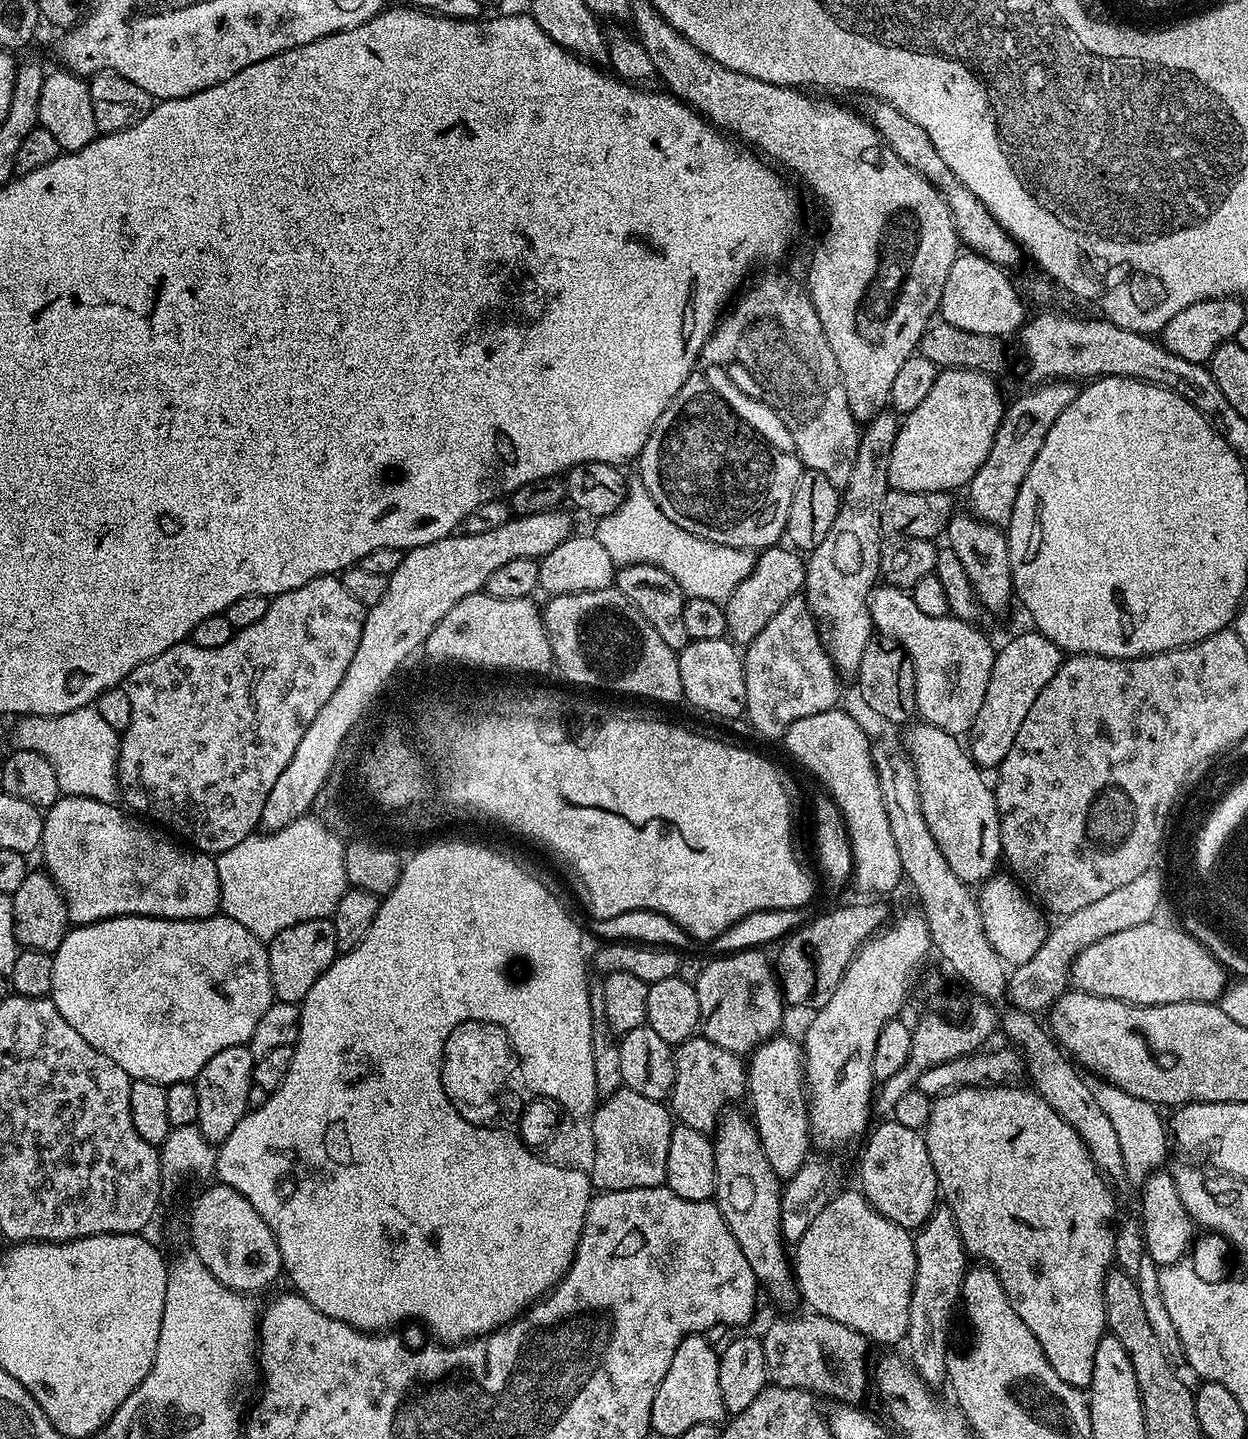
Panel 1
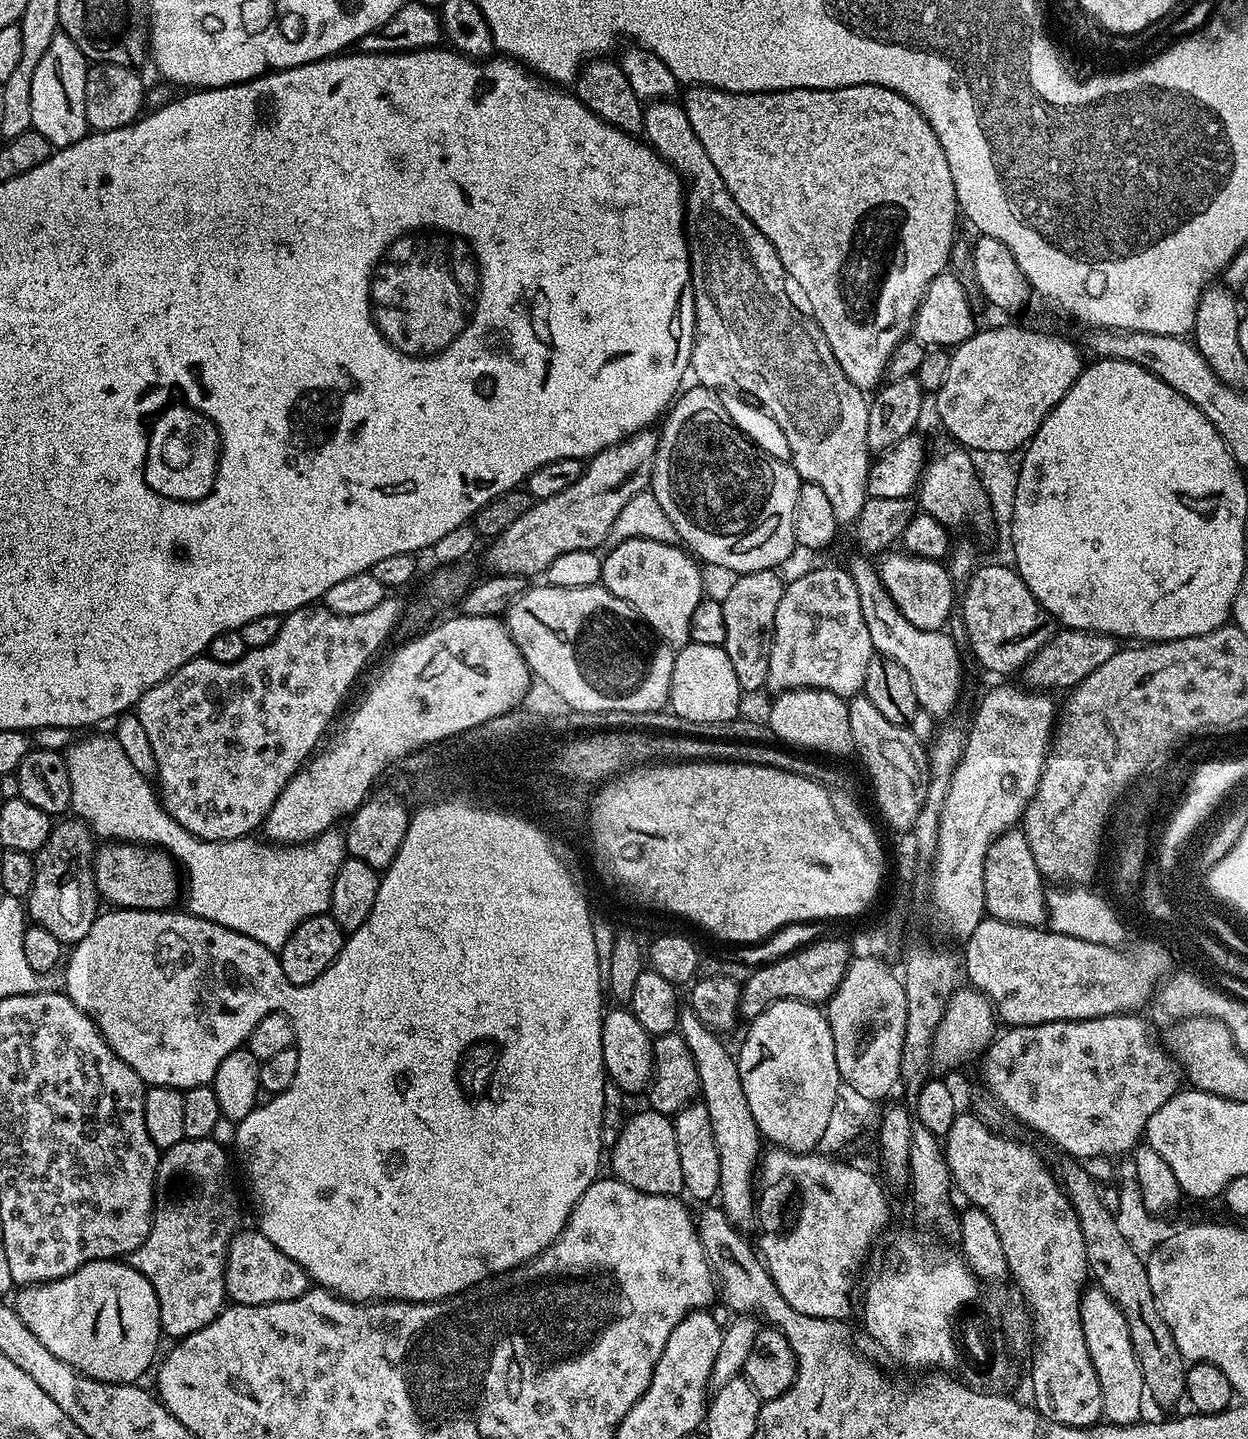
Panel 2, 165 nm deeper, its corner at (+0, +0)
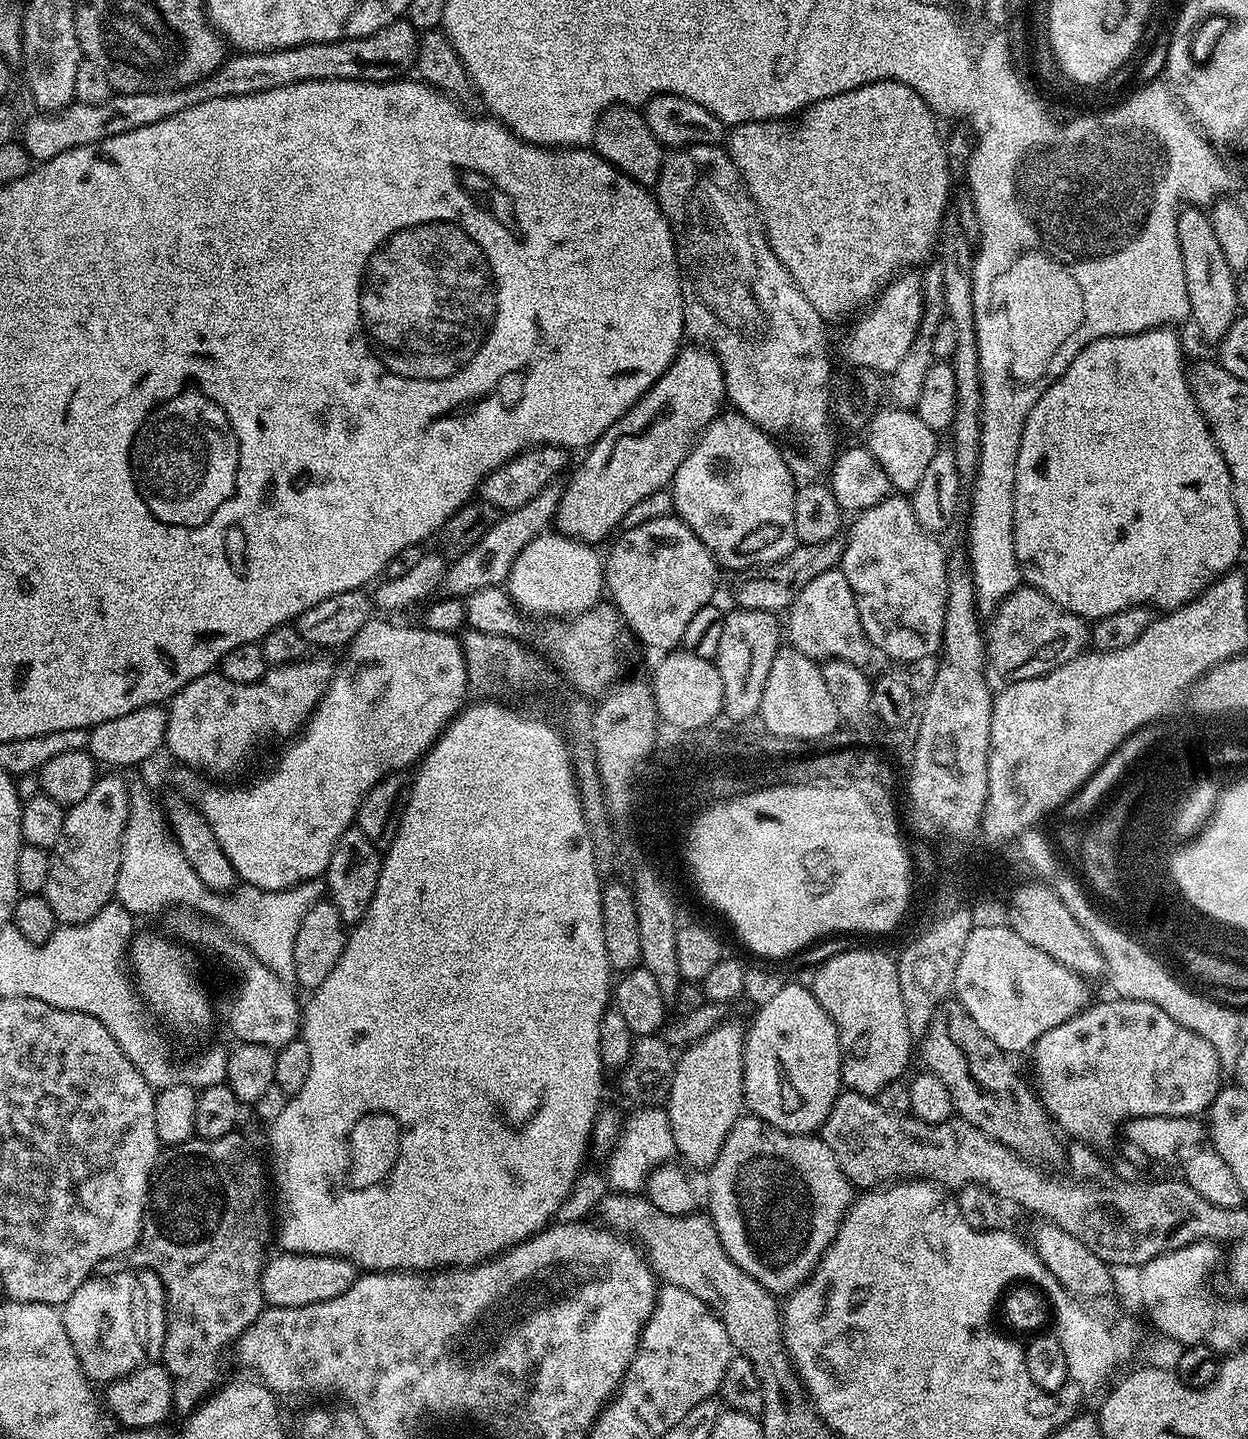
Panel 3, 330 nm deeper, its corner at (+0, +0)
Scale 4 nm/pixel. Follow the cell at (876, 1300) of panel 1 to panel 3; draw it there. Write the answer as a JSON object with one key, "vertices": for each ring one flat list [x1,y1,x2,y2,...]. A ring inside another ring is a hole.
{"vertices":[[751,1114,741,1115,734,1122,730,1134,720,1151,720,1172,732,1172,736,1168,736,1160,744,1160,748,1152,780,1152,780,1156,788,1156,788,1160,796,1160,800,1164,800,1172,808,1176,808,1184,812,1184,812,1196,816,1196,816,1228,812,1228,812,1240,808,1240,808,1252,804,1252,804,1272,812,1274,820,1257,831,1246,840,1223,848,1213,854,1199,854,1185,842,1174,830,1146,820,1139,819,1135,791,1136,788,1132,780,1132,765,1120]]}

